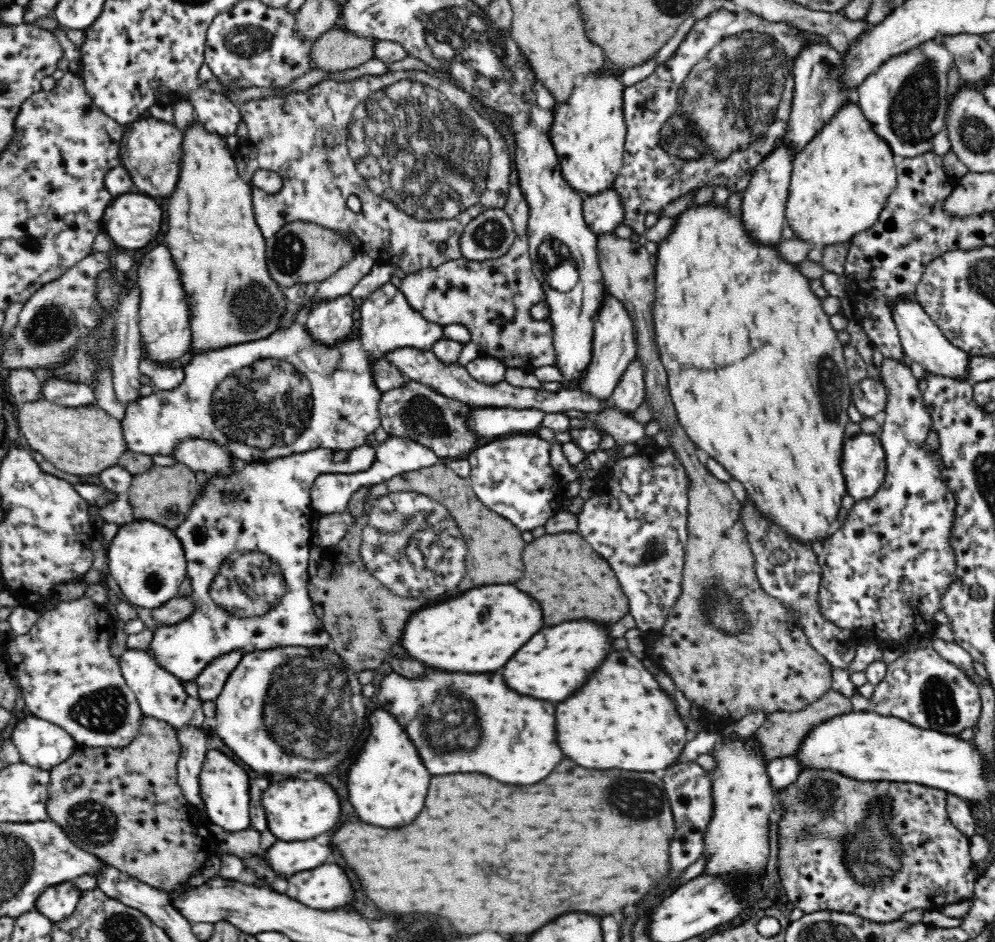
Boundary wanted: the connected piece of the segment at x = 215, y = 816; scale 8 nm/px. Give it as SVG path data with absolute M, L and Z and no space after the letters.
M211 749L206 753L200 774L198 774L198 781L200 781L200 796L202 801L204 801L209 822L222 827L228 833L238 833L241 830L251 828L251 817L248 810L250 805L251 778L242 766L239 766L232 758L219 749Z

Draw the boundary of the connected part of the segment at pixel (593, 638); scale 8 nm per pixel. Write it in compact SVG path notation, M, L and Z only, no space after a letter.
M578 620L578 622L564 622L552 628L538 630L524 646L518 650L510 662L502 668L504 682L510 690L534 696L540 700L564 700L572 690L576 690L586 674L590 676L592 670L606 658L610 652L610 638L602 626L592 620Z

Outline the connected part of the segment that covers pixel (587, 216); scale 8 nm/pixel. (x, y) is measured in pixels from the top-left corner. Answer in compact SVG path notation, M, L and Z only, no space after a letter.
M608 188L600 194L584 196L583 217L588 228L598 234L608 234L621 225L625 212L620 195Z

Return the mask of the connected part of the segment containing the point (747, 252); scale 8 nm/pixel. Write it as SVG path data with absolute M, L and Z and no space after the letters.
M712 200L700 206L688 206L684 212L678 214L667 237L658 243L658 262L654 272L656 282L652 315L656 331L655 342L667 373L669 394L686 434L695 446L708 452L720 463L735 482L740 482L744 486L747 498L771 524L775 524L789 536L797 538L802 544L820 547L822 542L831 536L830 526L836 524L838 520L842 496L848 494L841 463L843 442L846 439L844 430L849 421L848 409L853 391L845 366L844 346L831 326L830 316L822 309L822 299L810 289L811 279L802 274L796 264L780 257L778 246L762 246L755 242L744 228L740 210L732 214L727 210L727 204L717 206Z

